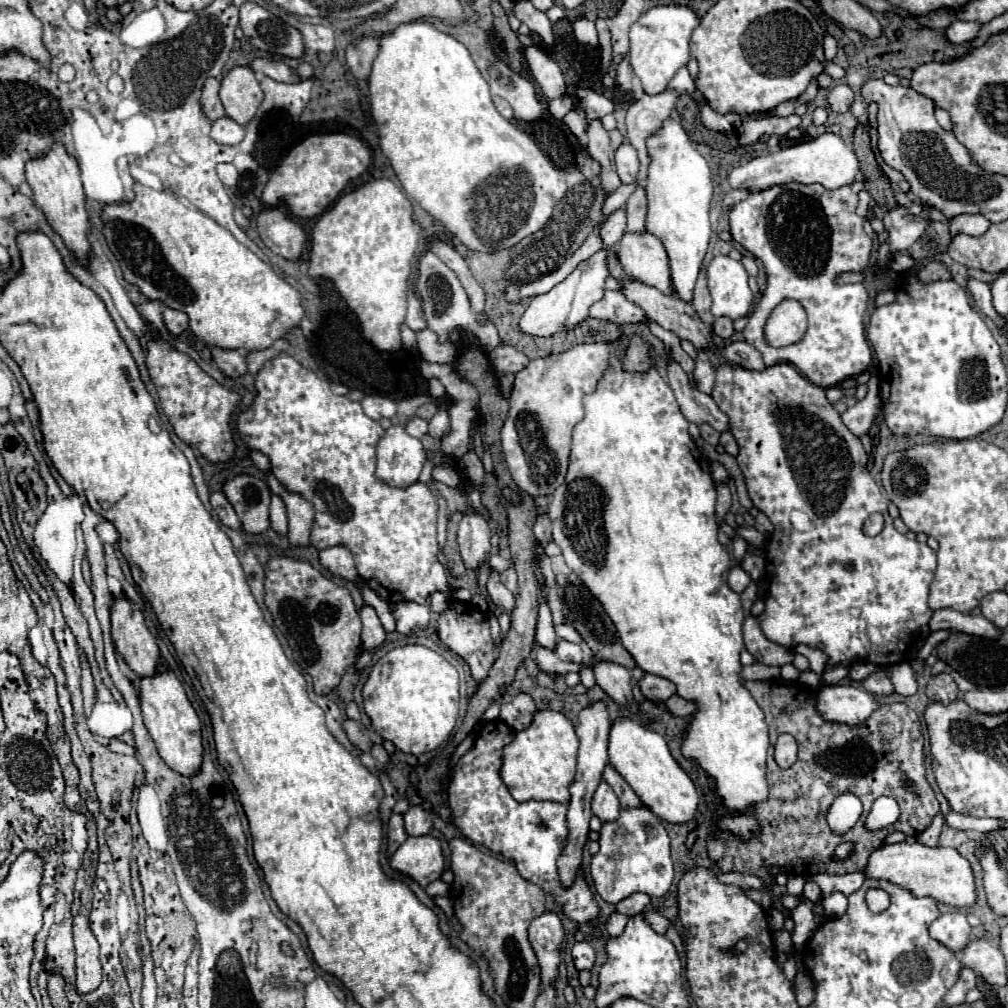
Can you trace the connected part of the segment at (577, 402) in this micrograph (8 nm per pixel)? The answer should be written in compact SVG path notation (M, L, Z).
M581 343L559 355L531 361L515 375L515 389L509 397L509 417L501 429L501 443L507 467L521 493L531 497L553 495L565 481L571 451L571 431L581 421L581 399L593 393L607 369L609 349L619 343Z

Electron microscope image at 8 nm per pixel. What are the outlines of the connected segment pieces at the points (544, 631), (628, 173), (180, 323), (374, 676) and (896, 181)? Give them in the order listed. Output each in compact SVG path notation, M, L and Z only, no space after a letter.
M541 601L541 605L539 605L535 643L541 645L541 647L545 647L545 649L551 649L551 651L553 651L553 647L557 643L557 635L555 635L553 621L551 621L551 609L549 609L549 605L545 601Z
M623 143L615 151L615 163L617 163L619 179L623 183L633 183L639 171L639 159L637 159L637 151L629 143Z
M169 307L163 311L163 319L165 319L165 325L167 325L167 329L173 337L181 335L187 329L187 323L189 323L189 317L183 311L169 309Z
M405 645L381 657L363 687L365 711L375 731L393 741L403 753L427 753L441 745L453 731L459 711L459 673L433 649Z
M877 155L877 161L879 161L879 165L881 165L881 169L883 169L883 173L889 177L889 181L893 183L893 185L897 185L903 193L909 193L909 183L905 181L905 177L899 173L899 171L895 171L895 169L891 169L889 165L885 165L885 161L881 159L881 155Z

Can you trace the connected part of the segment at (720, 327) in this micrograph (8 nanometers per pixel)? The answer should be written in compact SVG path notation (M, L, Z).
M717 317L713 323L713 331L715 335L719 335L721 339L729 339L735 331L733 331L733 321L729 317Z

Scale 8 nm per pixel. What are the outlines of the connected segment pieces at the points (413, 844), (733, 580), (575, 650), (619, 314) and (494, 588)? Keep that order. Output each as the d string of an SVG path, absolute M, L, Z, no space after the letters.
M433 835L407 837L407 841L393 853L391 867L411 875L421 887L427 887L441 877L445 867L441 841Z
M733 567L729 571L729 579L727 579L729 587L735 591L735 593L743 593L743 589L751 583L751 577L741 569L741 567Z
M559 641L557 649L555 649L555 655L561 661L567 661L567 663L581 663L583 661L581 647L575 645L575 643L569 643L569 641Z
M607 291L605 297L591 307L589 317L613 323L647 323L649 319L641 307L623 295L623 291Z
M491 569L489 581L487 581L487 593L489 593L491 601L493 601L497 607L501 607L501 609L505 609L505 611L513 611L513 607L515 607L515 597L513 597L513 593L501 583L499 573L493 571L493 569Z

